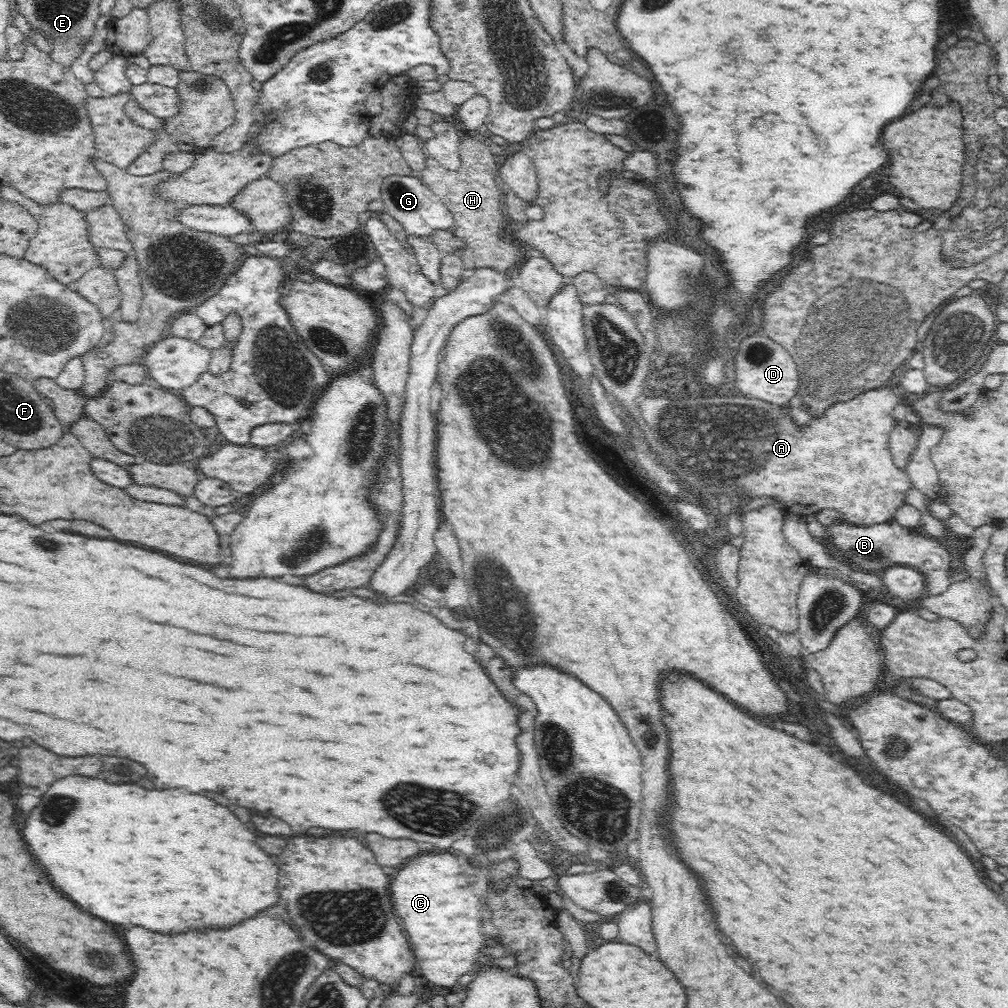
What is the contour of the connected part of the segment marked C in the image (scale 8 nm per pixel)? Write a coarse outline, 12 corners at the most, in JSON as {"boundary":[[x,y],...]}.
{"boundary":[[452,854],[390,882],[418,974],[446,988],[486,942]]}

